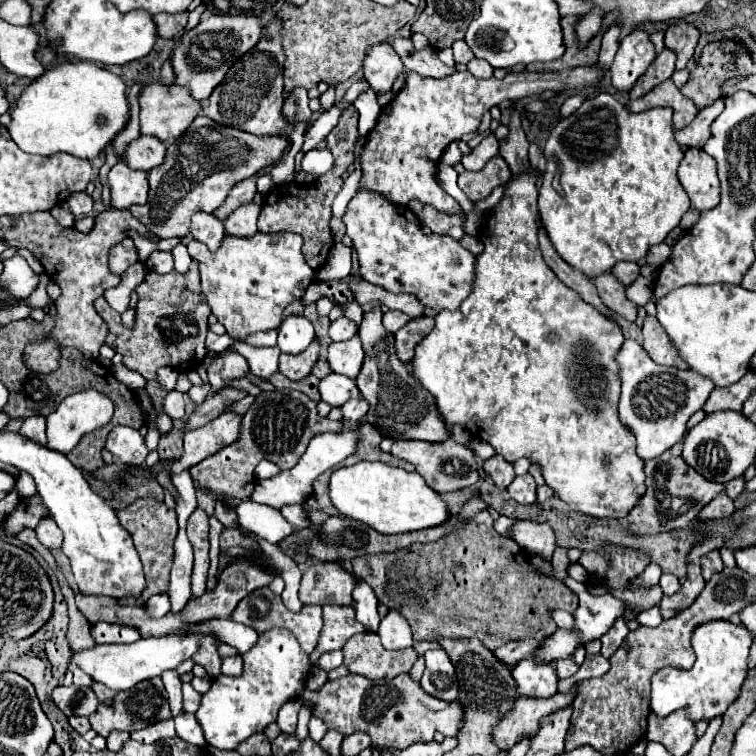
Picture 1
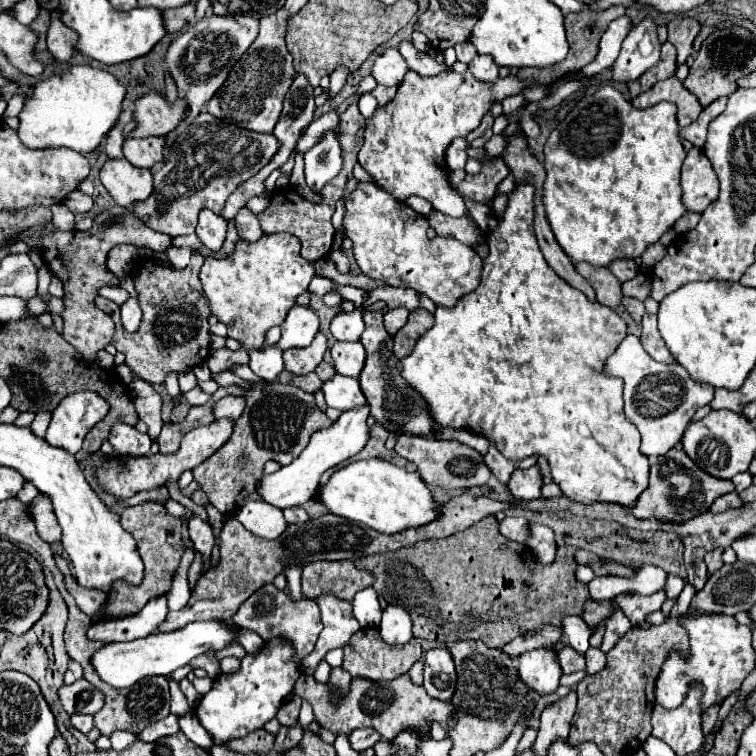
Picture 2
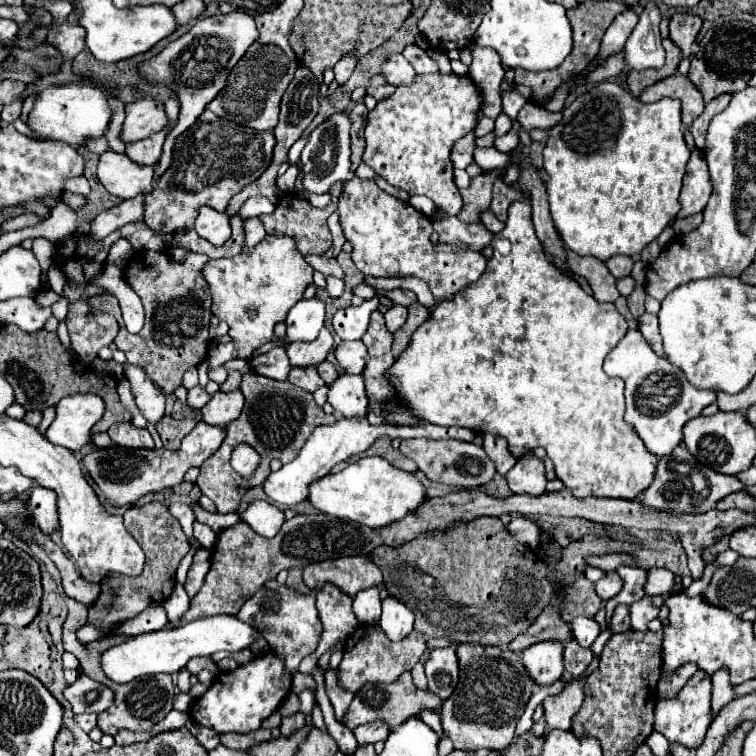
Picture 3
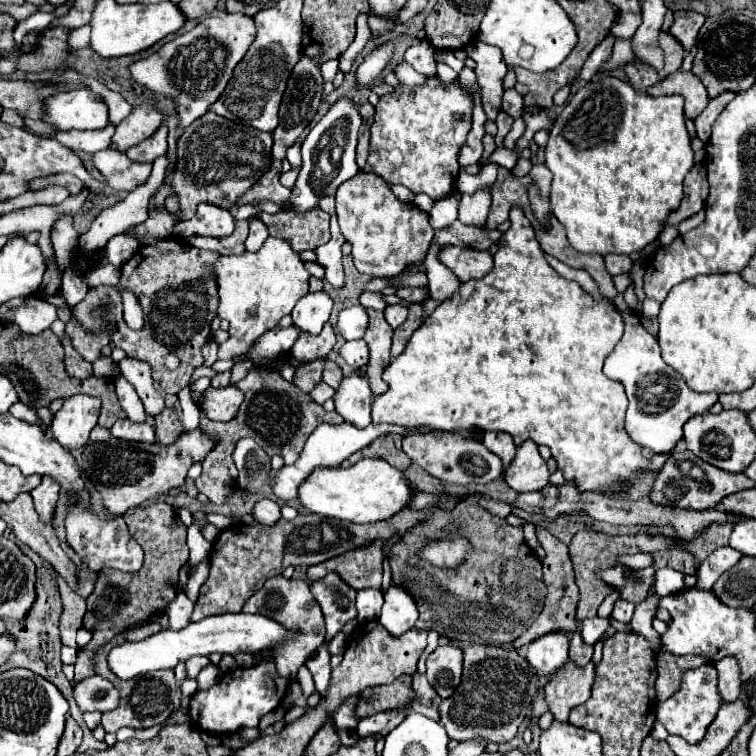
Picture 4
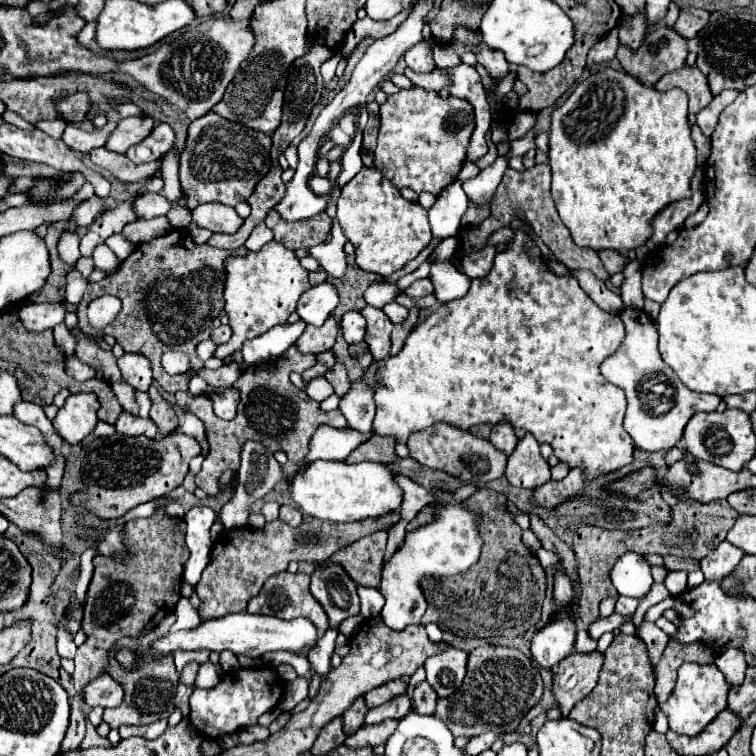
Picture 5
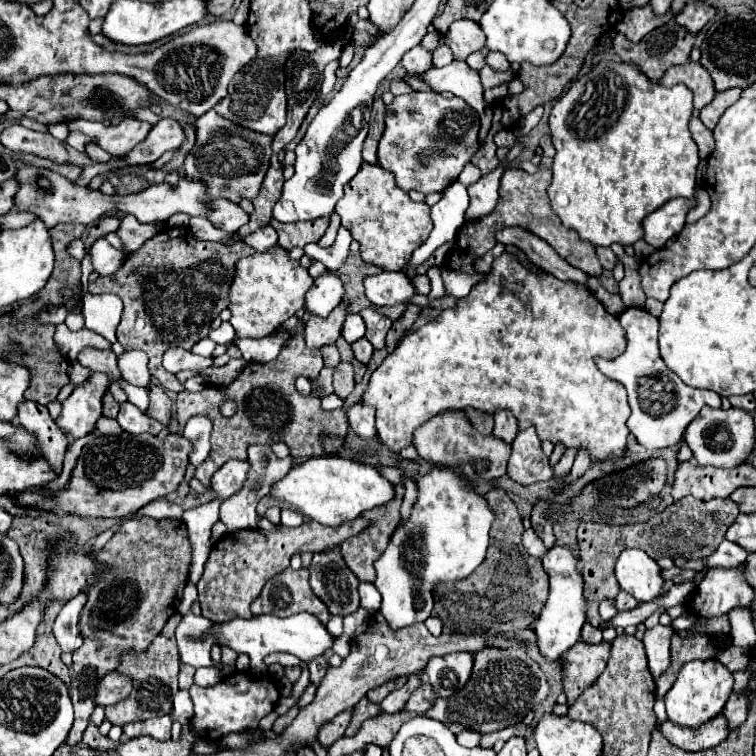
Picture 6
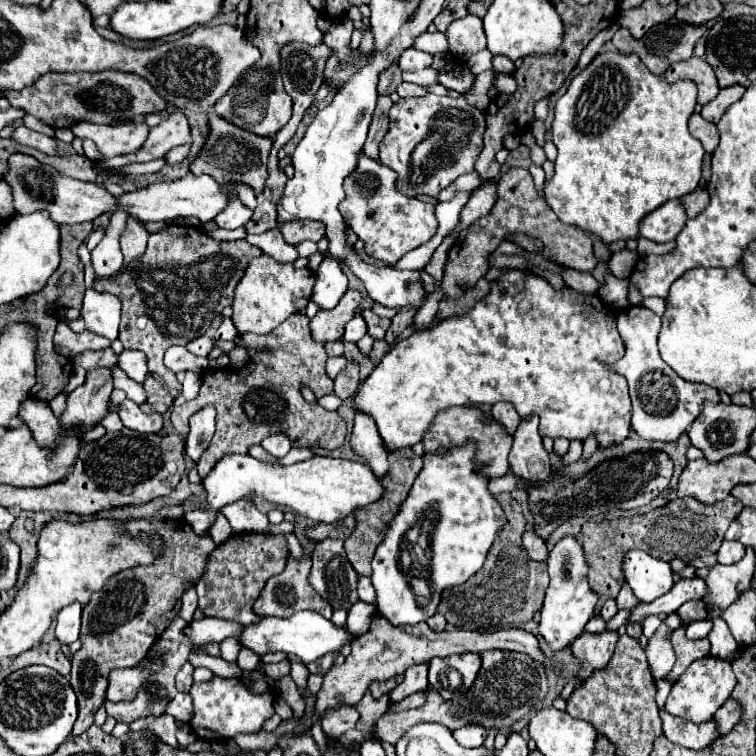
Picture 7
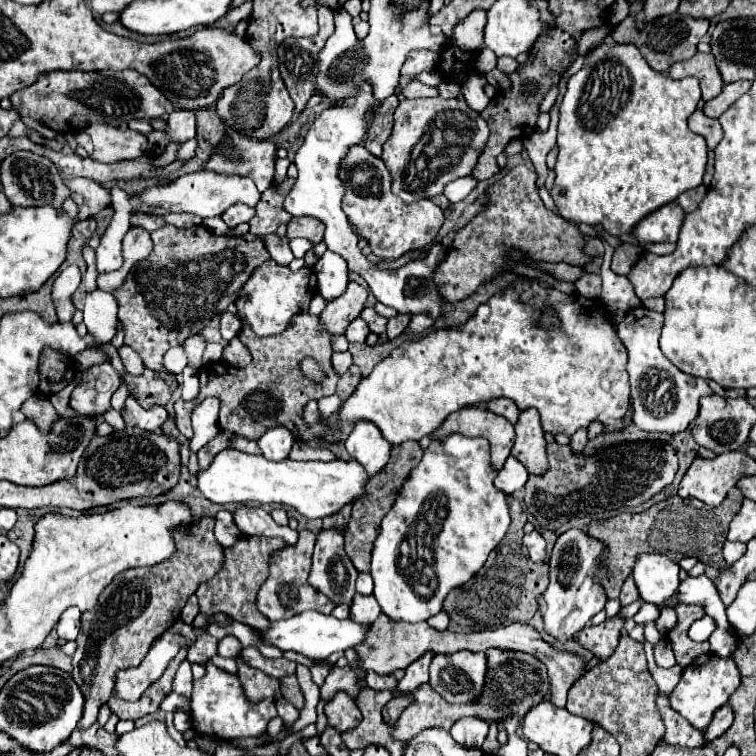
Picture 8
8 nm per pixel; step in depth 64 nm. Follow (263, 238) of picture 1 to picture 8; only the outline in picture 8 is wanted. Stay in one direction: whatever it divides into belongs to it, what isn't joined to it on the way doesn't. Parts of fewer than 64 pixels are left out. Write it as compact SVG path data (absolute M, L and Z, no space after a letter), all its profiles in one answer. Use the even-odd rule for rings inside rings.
M266 260L242 286L236 308L238 308L238 320L242 324L248 324L258 336L274 336L286 330L290 318L298 312L306 312L312 296L316 294L316 274L312 268L304 266L298 272L292 272L288 266L280 266L274 260Z

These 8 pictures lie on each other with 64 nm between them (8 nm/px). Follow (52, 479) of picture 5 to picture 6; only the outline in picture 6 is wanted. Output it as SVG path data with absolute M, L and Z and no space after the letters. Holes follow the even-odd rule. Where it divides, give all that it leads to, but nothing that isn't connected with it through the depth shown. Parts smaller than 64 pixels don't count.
M22 402L18 406L18 422L24 424L24 428L36 432L36 438L40 438L40 448L44 448L44 454L48 454L48 464L56 474L56 478L62 472L62 460L68 448L68 438L64 432L58 430L56 422L50 418L46 406L38 402Z

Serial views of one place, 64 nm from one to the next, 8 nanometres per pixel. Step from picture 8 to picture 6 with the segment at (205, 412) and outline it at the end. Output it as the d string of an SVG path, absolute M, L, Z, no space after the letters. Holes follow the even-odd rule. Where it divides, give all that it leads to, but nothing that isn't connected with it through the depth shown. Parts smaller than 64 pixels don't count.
M194 416L182 428L182 434L194 444L194 452L190 456L190 464L194 468L198 468L206 460L206 456L210 452L210 432L212 432L210 426L212 424L210 424L210 420L206 416Z

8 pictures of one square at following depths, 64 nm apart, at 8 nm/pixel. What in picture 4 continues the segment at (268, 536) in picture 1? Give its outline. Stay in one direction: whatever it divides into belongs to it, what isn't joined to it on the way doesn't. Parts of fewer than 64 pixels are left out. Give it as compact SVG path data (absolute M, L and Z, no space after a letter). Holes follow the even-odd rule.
M258 500L252 508L252 518L262 526L274 526L282 518L280 506L274 500Z

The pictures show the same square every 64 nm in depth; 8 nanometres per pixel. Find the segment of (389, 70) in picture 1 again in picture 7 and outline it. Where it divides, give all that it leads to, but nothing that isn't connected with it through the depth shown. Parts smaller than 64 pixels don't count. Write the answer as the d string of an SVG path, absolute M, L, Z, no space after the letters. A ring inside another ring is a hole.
M452 62L438 72L438 84L460 94L468 94L472 90L474 78L476 76L470 72L466 62Z

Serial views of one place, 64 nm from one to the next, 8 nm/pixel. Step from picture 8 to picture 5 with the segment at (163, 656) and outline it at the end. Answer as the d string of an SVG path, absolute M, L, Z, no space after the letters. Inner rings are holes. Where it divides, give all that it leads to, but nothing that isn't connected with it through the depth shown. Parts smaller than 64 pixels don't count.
M108 674L94 678L88 686L82 688L82 700L88 708L116 708L122 702L124 692L120 692L120 684L112 680Z

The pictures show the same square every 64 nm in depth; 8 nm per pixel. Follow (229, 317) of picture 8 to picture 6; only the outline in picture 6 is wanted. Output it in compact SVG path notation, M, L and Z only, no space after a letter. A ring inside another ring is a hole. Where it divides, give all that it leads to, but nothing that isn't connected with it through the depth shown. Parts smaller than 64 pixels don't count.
M222 322L218 328L210 331L208 337L216 344L230 344L230 340L234 338L234 328L230 326L230 322Z

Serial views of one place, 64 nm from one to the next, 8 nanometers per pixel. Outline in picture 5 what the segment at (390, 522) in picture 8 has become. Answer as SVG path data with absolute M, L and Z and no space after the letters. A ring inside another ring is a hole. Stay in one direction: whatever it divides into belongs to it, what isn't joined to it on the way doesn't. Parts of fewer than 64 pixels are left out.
M448 504L434 508L436 508L436 520L406 534L400 548L382 568L382 582L378 590L384 594L386 604L380 616L384 624L396 632L404 630L410 624L420 624L420 618L426 610L426 600L420 590L420 580L424 576L464 574L480 558L482 538L478 534L478 514L466 510L462 504Z

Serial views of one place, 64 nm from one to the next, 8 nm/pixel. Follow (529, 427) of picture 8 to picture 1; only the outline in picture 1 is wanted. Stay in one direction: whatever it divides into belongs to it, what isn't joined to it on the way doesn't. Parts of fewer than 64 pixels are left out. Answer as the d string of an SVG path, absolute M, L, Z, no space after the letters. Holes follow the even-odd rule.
M530 474L514 478L514 482L508 486L508 494L518 504L534 504L536 502L536 482Z

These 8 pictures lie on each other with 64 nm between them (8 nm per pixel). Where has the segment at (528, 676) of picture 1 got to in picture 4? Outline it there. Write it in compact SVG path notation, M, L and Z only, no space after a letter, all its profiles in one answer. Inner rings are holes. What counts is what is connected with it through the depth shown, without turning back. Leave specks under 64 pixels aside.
M554 632L552 636L542 636L526 648L526 660L536 676L550 678L568 660L570 638L564 632Z

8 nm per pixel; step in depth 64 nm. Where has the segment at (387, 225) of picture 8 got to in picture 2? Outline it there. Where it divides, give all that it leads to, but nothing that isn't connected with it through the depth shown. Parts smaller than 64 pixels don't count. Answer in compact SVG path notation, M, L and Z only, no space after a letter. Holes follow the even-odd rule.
M360 182L358 188L348 196L342 225L346 228L346 236L354 242L352 250L362 274L372 280L382 280L394 288L412 288L418 294L428 296L436 306L446 306L446 308L452 308L460 300L460 296L470 294L480 282L482 258L470 246L450 237L436 236L430 240L426 235L428 230L426 218L416 214L404 202L392 200L388 192L376 188L376 184L372 182Z

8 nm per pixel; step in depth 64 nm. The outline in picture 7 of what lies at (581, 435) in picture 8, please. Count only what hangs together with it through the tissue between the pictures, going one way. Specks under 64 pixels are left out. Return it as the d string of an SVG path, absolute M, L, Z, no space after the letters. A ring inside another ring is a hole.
M574 440L574 442L570 442L570 448L568 448L568 452L566 452L566 456L564 456L564 464L568 466L568 464L572 464L572 462L576 462L576 460L580 458L580 454L582 454L582 442L578 442L578 440Z

